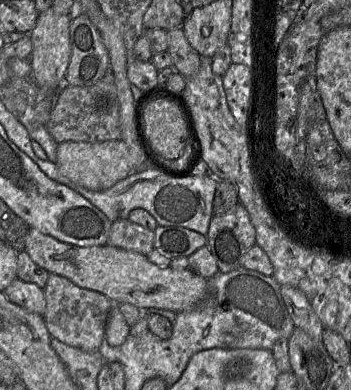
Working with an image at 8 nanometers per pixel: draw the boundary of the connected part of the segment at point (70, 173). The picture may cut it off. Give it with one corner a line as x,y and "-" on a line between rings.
122,140
103,142
65,141
58,144
56,166
75,184
93,191
104,191
133,172
128,145

